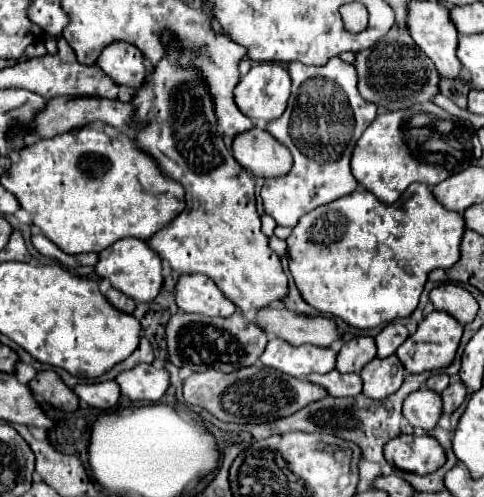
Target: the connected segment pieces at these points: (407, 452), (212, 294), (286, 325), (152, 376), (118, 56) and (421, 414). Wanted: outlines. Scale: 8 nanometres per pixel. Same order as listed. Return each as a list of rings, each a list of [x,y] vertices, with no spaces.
[[[400,434],[384,446],[384,454],[392,466],[414,474],[430,474],[442,468],[446,462],[446,452],[430,434]]]
[[[204,274],[180,276],[176,284],[176,304],[184,312],[194,312],[204,316],[226,318],[236,312],[236,306]]]
[[[268,306],[258,310],[258,326],[272,336],[278,336],[292,346],[302,344],[316,344],[316,346],[330,346],[332,342],[326,340],[340,340],[340,332],[336,322],[326,316],[304,316],[288,308],[274,308]]]
[[[138,364],[136,368],[122,372],[116,382],[122,394],[132,400],[158,402],[170,386],[170,374],[166,368],[156,368],[154,364]]]
[[[114,42],[102,50],[96,62],[118,86],[138,90],[146,78],[142,52],[126,42]]]
[[[422,388],[416,394],[410,394],[404,402],[404,418],[420,430],[434,430],[442,418],[442,398],[440,394]]]

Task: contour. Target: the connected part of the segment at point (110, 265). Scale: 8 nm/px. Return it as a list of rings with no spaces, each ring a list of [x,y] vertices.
[[[124,238],[122,242],[114,242],[100,252],[100,260],[96,264],[96,274],[100,278],[108,278],[114,288],[130,296],[134,302],[152,302],[162,288],[162,260],[160,256],[138,238]]]

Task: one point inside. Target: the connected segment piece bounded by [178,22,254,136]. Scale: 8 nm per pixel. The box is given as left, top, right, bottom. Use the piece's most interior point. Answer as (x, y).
(215, 57)

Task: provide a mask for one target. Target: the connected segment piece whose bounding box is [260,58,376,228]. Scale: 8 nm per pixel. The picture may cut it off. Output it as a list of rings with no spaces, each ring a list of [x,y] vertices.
[[[332,58],[324,66],[290,62],[288,72],[292,78],[290,102],[282,118],[270,122],[266,130],[292,152],[294,164],[286,176],[268,178],[260,196],[264,212],[270,214],[278,226],[294,228],[298,220],[316,206],[330,204],[356,190],[358,182],[350,172],[350,158],[358,138],[376,118],[376,106],[358,94],[356,70],[340,58]]]

